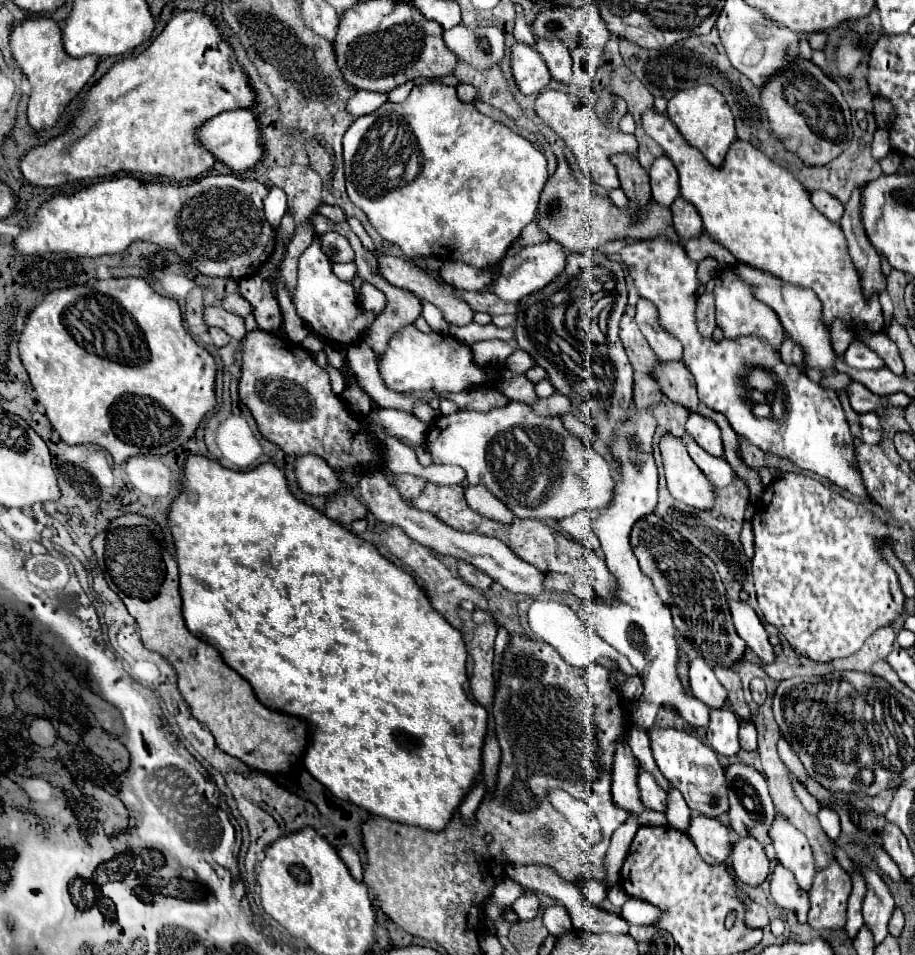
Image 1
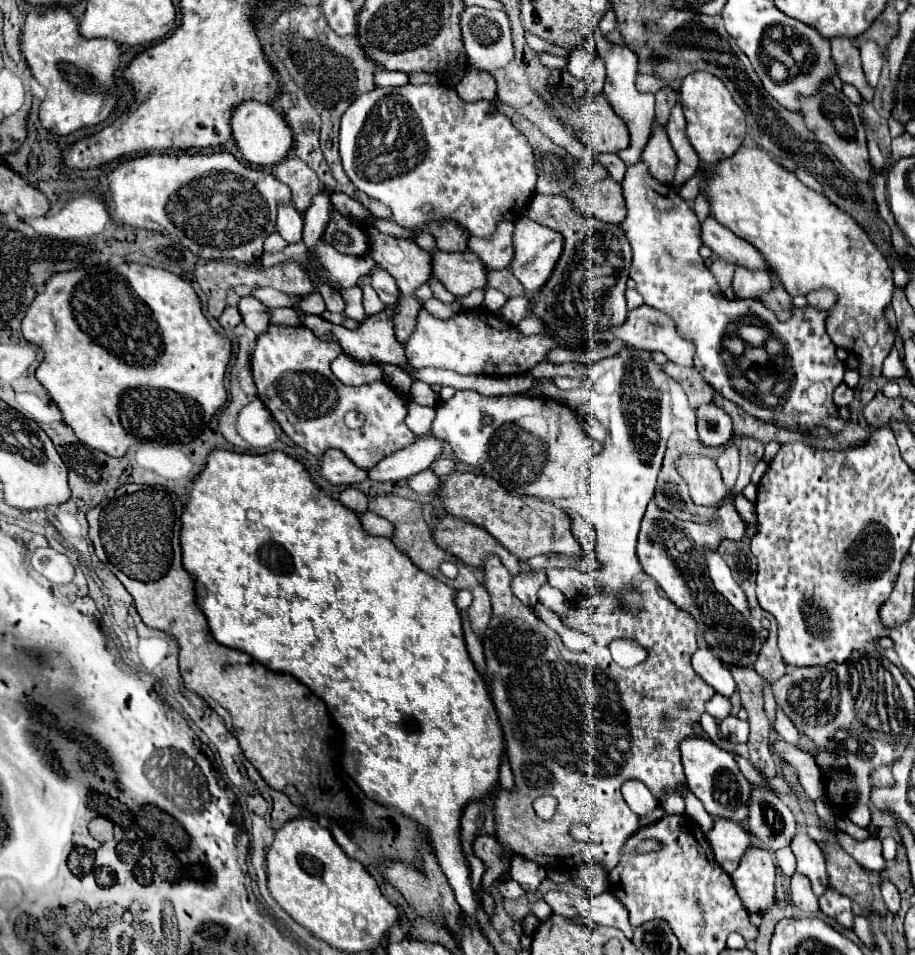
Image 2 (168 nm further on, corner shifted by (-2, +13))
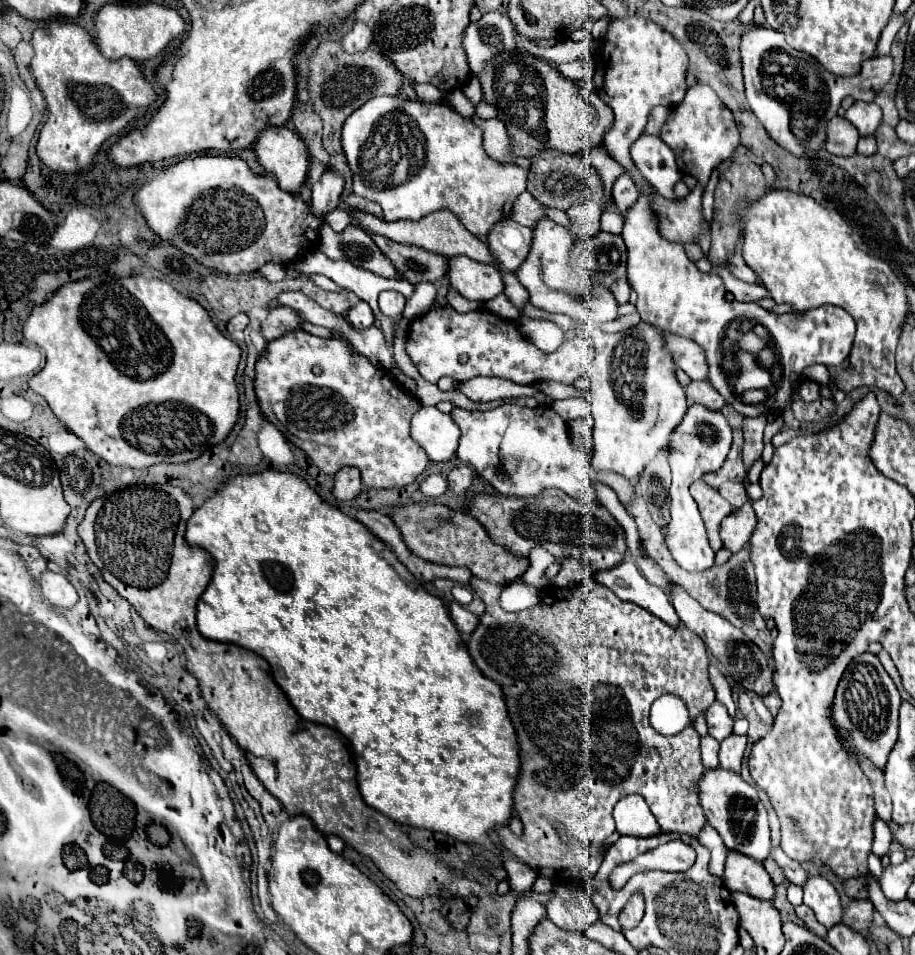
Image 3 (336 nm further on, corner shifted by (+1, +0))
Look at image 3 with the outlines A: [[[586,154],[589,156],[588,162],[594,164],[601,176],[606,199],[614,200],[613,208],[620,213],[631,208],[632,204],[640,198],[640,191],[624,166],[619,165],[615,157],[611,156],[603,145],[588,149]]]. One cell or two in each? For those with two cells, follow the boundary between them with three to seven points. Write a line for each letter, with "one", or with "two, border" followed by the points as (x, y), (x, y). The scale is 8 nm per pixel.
A: two, border (626, 173), (620, 174), (613, 181), (611, 197)

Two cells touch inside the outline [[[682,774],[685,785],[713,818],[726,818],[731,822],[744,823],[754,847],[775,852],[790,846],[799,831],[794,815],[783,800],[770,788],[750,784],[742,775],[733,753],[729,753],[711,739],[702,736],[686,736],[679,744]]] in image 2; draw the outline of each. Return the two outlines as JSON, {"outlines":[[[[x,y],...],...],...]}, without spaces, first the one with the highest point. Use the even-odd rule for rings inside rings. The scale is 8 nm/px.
{"outlines":[[[[697,735],[682,739],[679,751],[685,785],[703,803],[710,816],[744,823],[752,784],[742,775],[733,753],[718,747],[711,739],[703,739]]],[[[752,784],[744,822],[752,845],[771,852],[790,846],[799,831],[791,810],[776,793]]]]}

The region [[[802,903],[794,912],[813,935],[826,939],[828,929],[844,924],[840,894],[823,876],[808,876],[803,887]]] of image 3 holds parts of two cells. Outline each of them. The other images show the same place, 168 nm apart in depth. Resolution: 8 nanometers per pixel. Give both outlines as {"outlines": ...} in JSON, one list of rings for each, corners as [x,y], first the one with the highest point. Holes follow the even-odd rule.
{"outlines":[[[[808,876],[803,887],[802,904],[811,908],[816,920],[831,929],[844,924],[840,894],[834,885],[823,876]]],[[[806,904],[796,906],[794,912],[803,924],[805,928],[813,932],[813,935],[819,936],[821,939],[826,939],[828,934],[828,928],[824,927],[823,924],[816,920],[815,914],[812,912],[811,908],[808,908]]]]}

